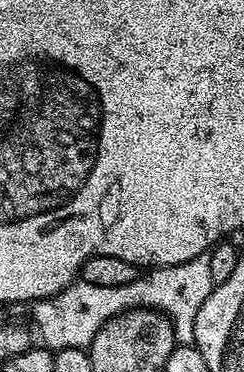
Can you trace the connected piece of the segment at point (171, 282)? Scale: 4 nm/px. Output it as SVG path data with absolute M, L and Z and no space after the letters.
M204 253L190 262L179 263L178 266L145 271L126 286L93 286L91 282L77 279L68 291L47 300L37 300L31 305L39 343L53 353L67 348L87 350L102 326L106 326L106 322L110 322L115 316L120 316L123 312L151 310L168 317L177 345L192 344L198 310L202 310L202 302L210 298L214 287L210 273L210 256Z

